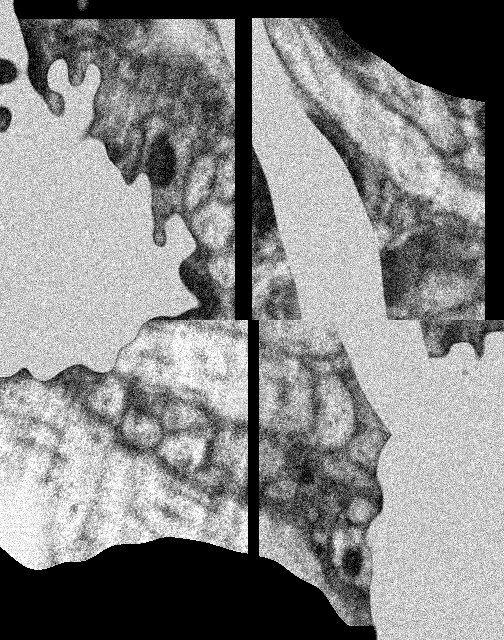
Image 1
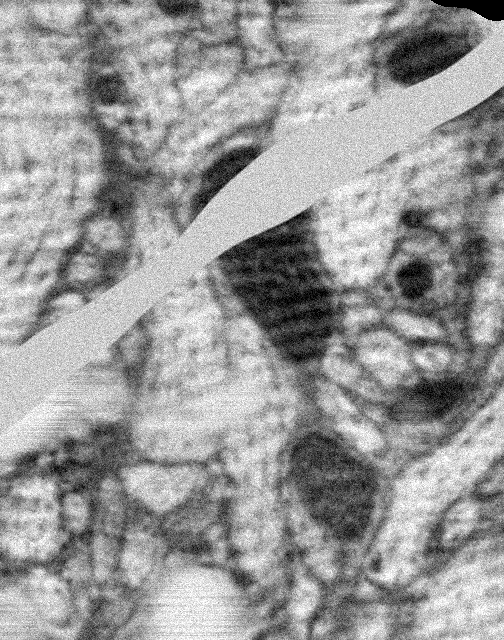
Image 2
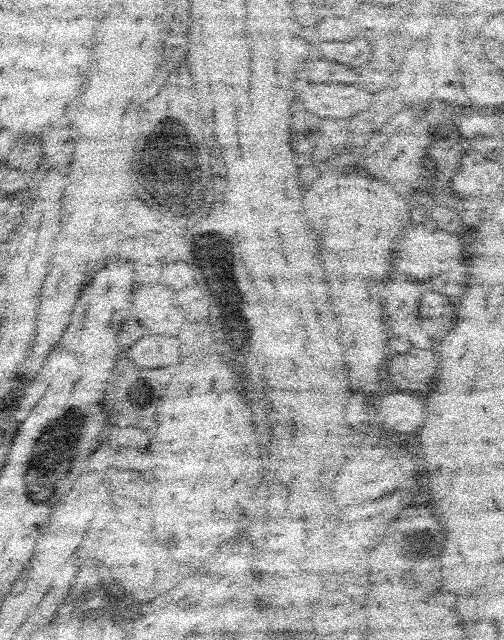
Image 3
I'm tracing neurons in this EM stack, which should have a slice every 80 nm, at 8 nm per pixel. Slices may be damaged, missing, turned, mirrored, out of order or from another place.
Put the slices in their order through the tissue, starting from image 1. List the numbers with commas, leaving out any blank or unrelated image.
1, 2, 3

